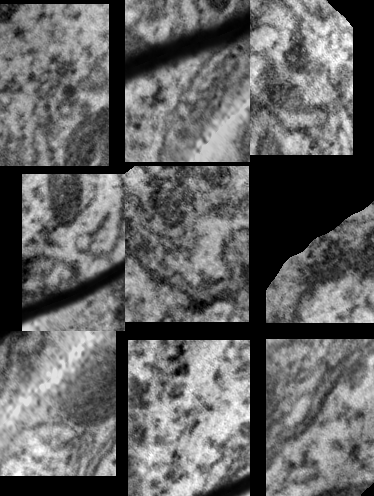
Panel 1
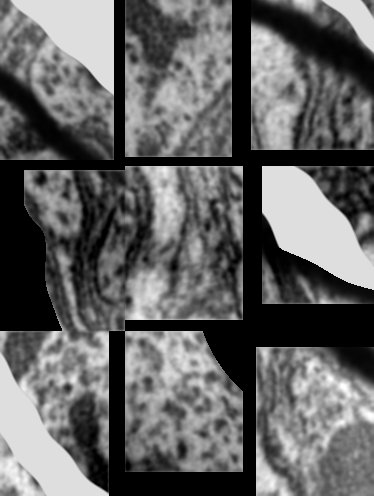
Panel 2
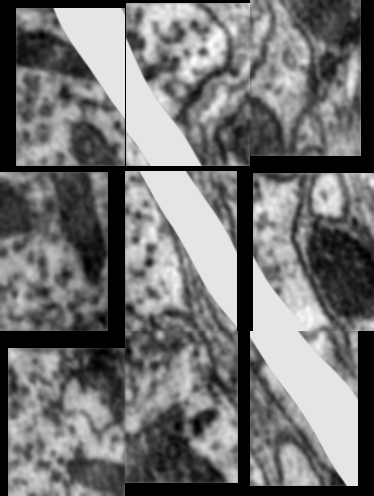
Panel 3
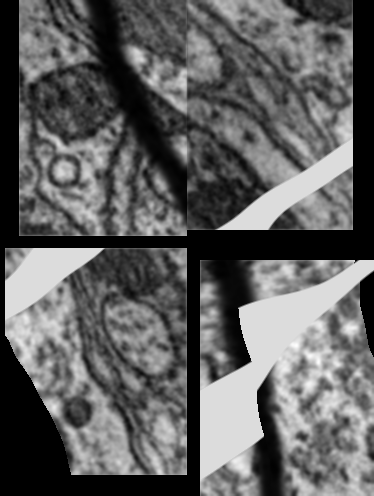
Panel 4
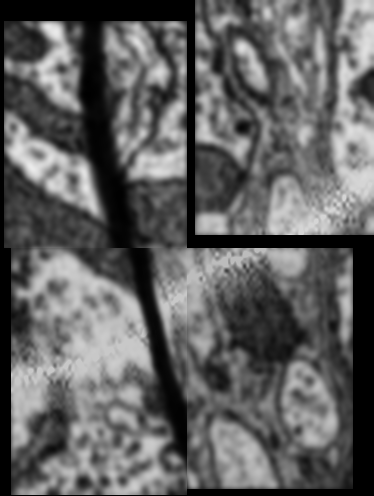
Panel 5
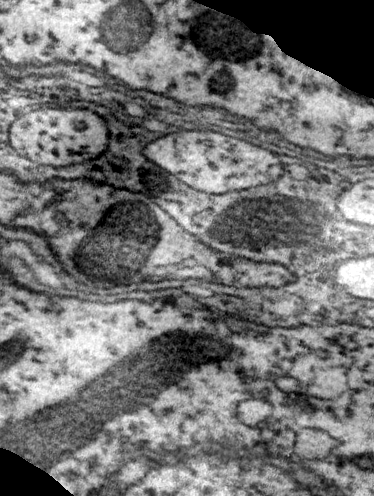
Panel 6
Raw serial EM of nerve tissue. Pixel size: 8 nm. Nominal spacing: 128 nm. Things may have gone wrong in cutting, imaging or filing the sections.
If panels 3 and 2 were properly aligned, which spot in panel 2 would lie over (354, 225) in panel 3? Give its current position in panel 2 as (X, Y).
(327, 435)

